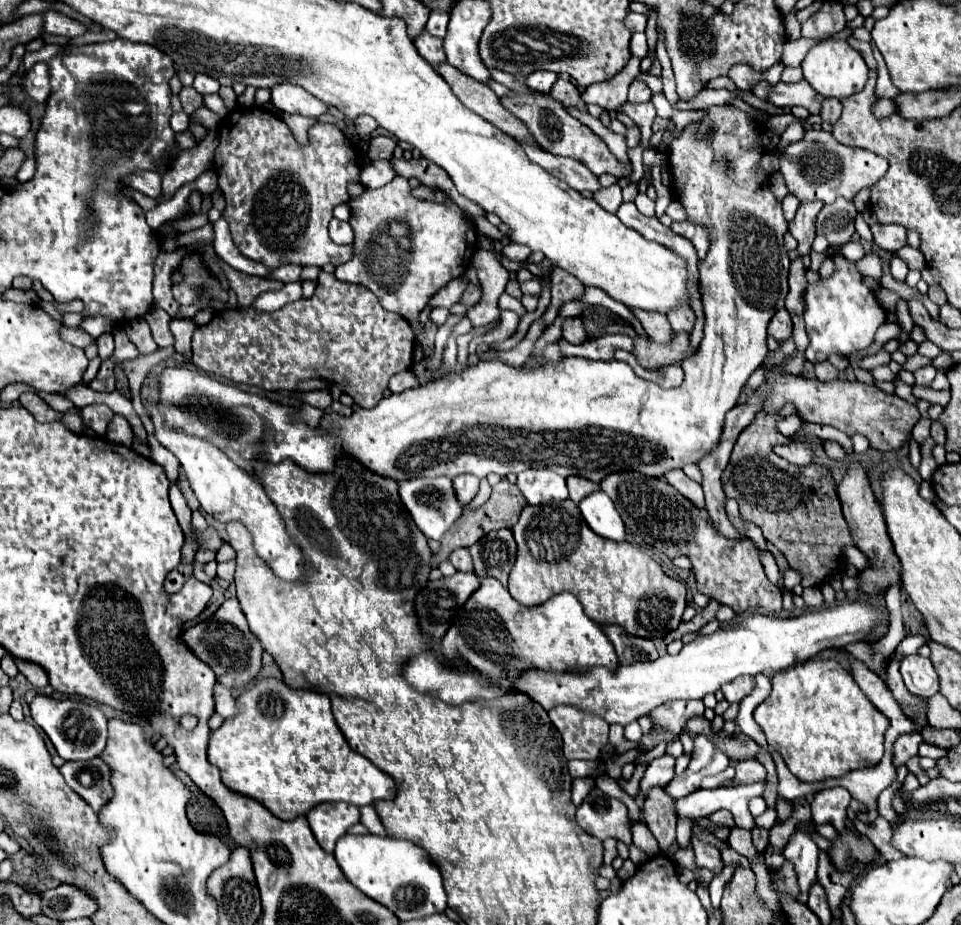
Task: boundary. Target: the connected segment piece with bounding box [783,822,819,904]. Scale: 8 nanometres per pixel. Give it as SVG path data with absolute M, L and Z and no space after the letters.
M801 822L795 832L791 834L787 846L783 848L785 860L795 864L797 878L799 878L799 902L807 902L807 892L817 878L817 862L819 862L819 846L813 840L817 834L815 822Z

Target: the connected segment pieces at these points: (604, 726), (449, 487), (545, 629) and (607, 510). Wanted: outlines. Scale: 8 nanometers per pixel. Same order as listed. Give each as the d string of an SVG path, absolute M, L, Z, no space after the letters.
M561 704L549 710L549 718L563 738L565 758L599 760L603 756L601 752L609 744L609 724L597 714Z
M447 476L437 478L411 478L405 482L399 482L399 496L413 516L415 524L421 528L421 532L431 540L441 540L445 532L455 524L455 520L461 516L463 506L457 500L457 494L453 490L453 480Z
M481 578L481 588L471 594L455 624L441 640L441 654L455 658L459 654L473 668L495 680L515 680L525 670L581 672L595 666L615 670L619 658L613 644L585 612L577 596L561 592L547 602L525 608L495 578Z
M601 488L595 490L593 494L585 496L579 502L579 510L595 534L615 540L615 542L625 540L623 520L619 516L619 512L615 510L611 498Z

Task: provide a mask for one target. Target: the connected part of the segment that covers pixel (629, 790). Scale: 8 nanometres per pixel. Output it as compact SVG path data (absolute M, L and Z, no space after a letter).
M637 765L632 777L628 781L623 780L622 778L618 779L618 783L622 789L632 798L635 798L639 793L639 783L643 777L645 769L646 765Z

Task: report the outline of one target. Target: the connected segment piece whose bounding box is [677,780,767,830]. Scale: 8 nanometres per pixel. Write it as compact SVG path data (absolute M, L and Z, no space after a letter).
M767 780L753 782L747 786L721 786L715 790L697 790L681 800L677 800L679 818L701 818L717 810L729 810L735 818L735 826L752 830L756 825L748 805L751 798L763 796Z

